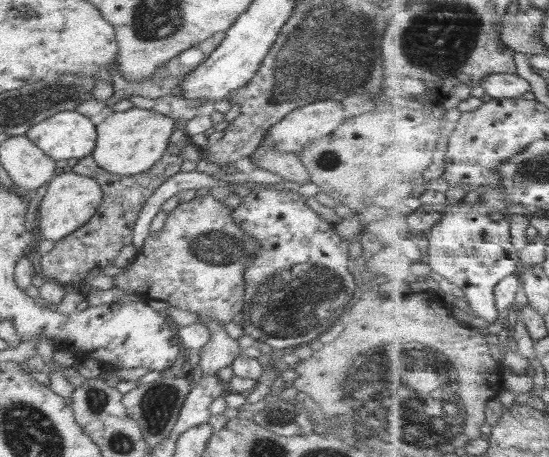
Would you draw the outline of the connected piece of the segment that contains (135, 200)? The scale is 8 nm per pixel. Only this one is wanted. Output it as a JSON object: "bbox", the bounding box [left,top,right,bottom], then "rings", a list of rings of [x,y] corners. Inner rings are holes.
{"bbox":[35,127,189,291],"rings":[[[176,127],[168,140],[163,157],[149,170],[131,176],[119,176],[119,174],[107,172],[97,166],[91,155],[80,158],[73,168],[73,172],[91,177],[99,184],[102,190],[102,202],[89,222],[55,243],[55,248],[43,257],[35,258],[39,275],[46,280],[54,281],[67,290],[80,291],[87,288],[87,284],[84,283],[85,276],[97,275],[101,269],[114,266],[114,261],[119,256],[121,249],[132,244],[133,230],[146,200],[155,193],[155,189],[163,181],[180,171],[181,164],[186,161],[181,154],[189,142],[189,136],[183,127]]]}

